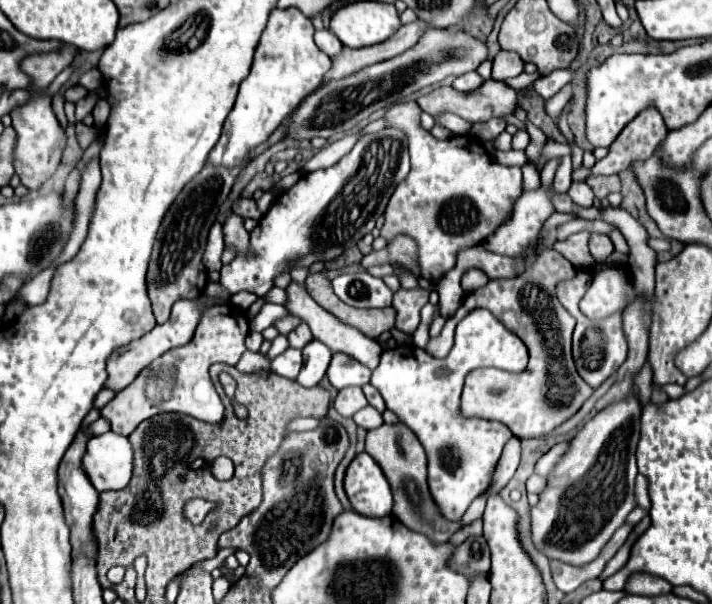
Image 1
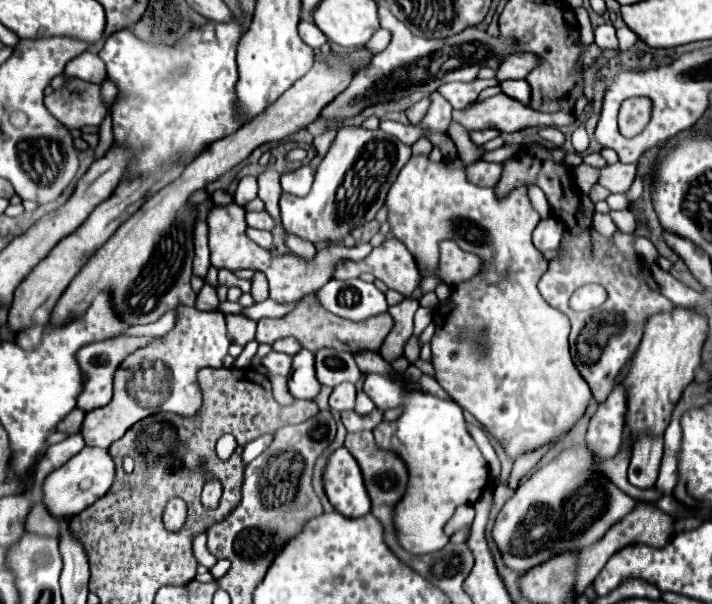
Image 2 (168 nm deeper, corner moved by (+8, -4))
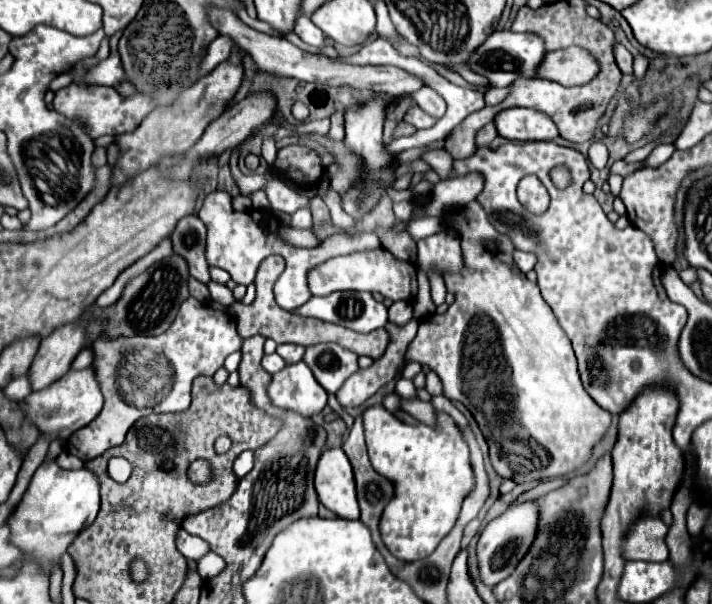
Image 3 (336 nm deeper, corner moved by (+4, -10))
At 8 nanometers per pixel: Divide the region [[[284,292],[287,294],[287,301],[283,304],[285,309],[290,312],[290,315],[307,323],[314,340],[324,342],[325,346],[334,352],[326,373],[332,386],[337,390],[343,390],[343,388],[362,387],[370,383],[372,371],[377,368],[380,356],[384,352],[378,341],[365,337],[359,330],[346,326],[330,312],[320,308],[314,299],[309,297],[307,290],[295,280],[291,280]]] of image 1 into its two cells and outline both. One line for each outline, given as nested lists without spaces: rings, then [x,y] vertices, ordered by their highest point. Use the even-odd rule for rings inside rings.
[[[291,280],[291,283],[285,288],[284,292],[287,294],[287,301],[284,302],[283,306],[290,312],[290,315],[298,317],[302,322],[307,323],[314,340],[324,342],[325,346],[328,346],[334,353],[341,352],[348,354],[372,371],[377,368],[380,356],[384,350],[376,339],[365,337],[359,330],[351,326],[346,326],[339,319],[334,318],[330,312],[327,312],[324,308],[320,308],[314,302],[314,299],[309,297],[307,290],[301,284],[297,284],[295,280]]]
[[[337,352],[333,354],[326,375],[332,386],[337,390],[370,383],[372,370],[352,358],[348,354]]]

